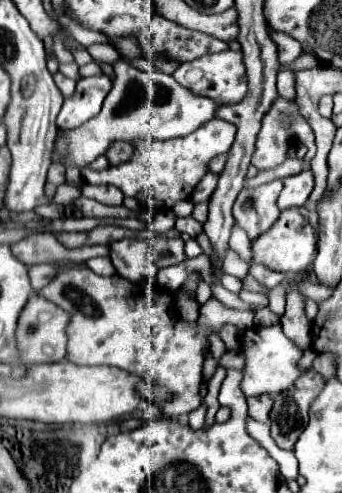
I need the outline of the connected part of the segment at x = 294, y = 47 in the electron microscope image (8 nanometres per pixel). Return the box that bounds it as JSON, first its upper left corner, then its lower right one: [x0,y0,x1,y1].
[268,28,302,64]

